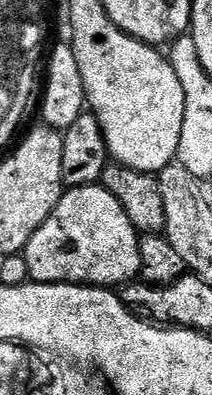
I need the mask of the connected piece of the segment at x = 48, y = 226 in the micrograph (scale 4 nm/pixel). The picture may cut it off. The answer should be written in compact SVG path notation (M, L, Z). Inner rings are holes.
M101 184L93 186L72 186L53 208L49 220L33 232L29 244L22 255L27 261L27 273L32 282L78 282L80 286L106 286L119 288L140 277L141 252L139 241L141 235L133 228L125 208Z

